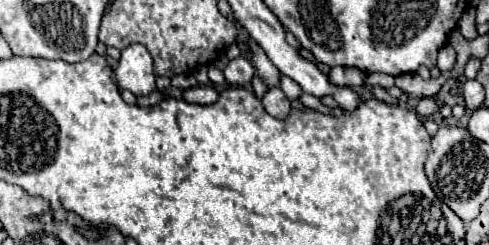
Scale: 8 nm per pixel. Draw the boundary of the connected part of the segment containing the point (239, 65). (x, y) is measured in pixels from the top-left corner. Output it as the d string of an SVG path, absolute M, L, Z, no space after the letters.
M237 58L237 60L231 60L227 64L223 74L225 74L227 84L231 84L231 86L247 86L251 82L251 78L253 78L253 66L245 58Z

